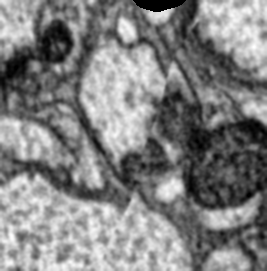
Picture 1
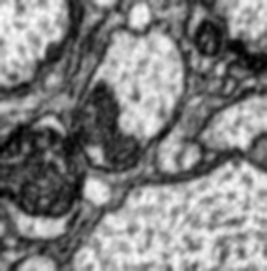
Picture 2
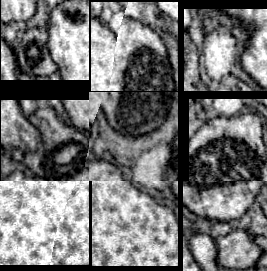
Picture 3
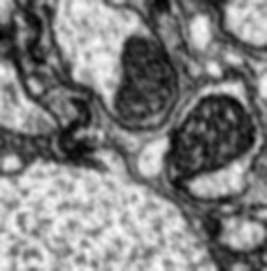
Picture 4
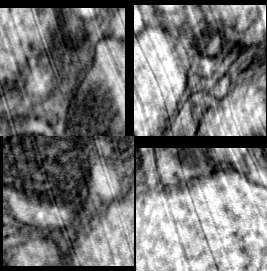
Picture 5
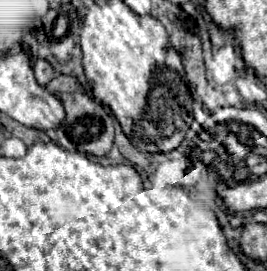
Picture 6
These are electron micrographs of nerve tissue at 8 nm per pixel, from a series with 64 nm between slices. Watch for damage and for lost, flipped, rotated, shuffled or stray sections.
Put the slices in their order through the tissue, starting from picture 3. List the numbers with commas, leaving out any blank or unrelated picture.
3, 4, 6, 5, 2, 1

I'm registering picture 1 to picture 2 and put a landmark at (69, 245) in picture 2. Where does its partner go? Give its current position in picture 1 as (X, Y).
(198, 236)

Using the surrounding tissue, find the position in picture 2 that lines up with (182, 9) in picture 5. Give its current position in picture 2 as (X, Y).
(185, 4)

